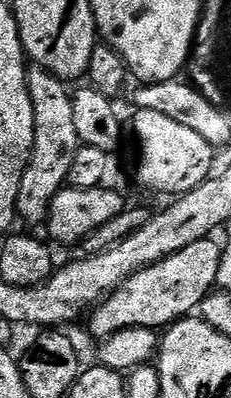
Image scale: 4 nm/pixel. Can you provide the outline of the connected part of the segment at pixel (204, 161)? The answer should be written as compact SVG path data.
M137 109L134 114L131 133L137 136L137 177L147 188L157 193L180 195L190 193L209 180L214 172L215 149L203 139L203 135L199 135L199 131L183 127L183 123L175 123L175 119L159 111Z

